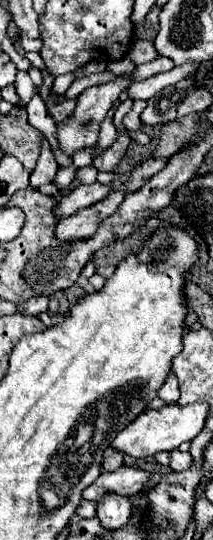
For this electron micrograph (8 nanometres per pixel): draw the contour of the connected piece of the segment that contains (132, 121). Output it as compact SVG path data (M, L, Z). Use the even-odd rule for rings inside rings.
M135 100L133 108L129 110L129 114L123 118L123 126L127 130L139 130L139 126L141 126L141 120L139 120L139 116L141 116L141 104L145 104L145 100Z

